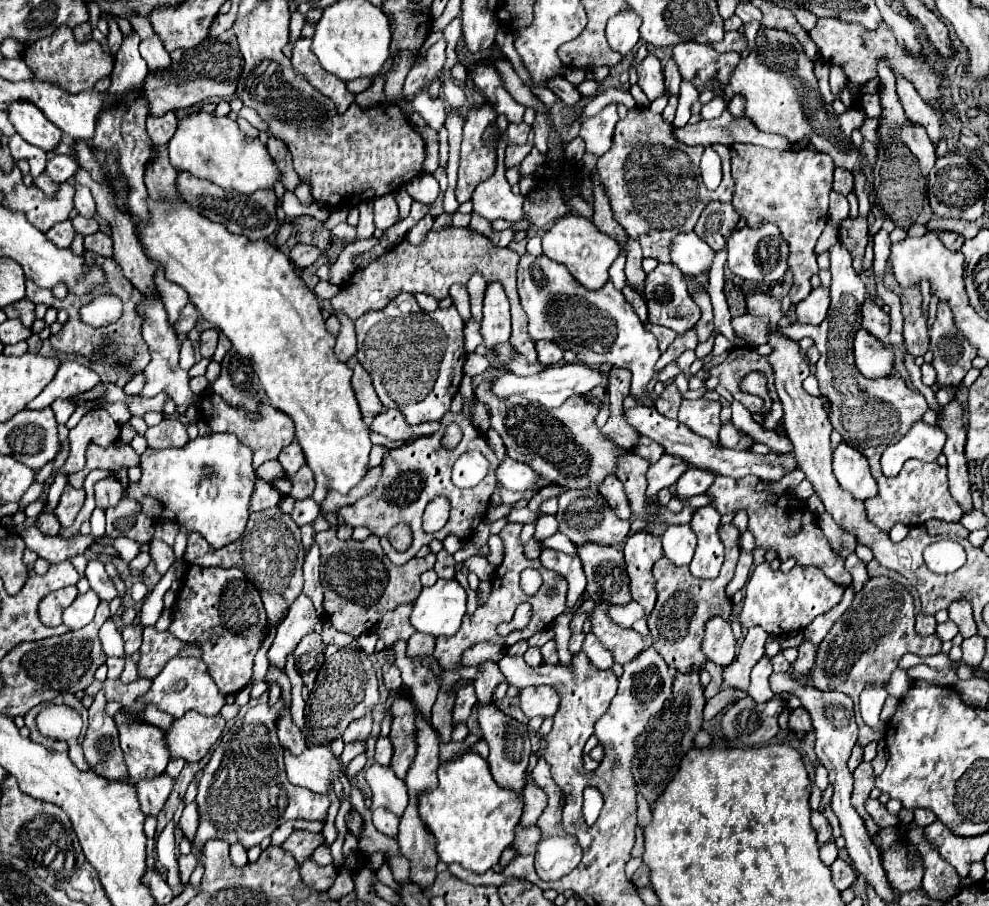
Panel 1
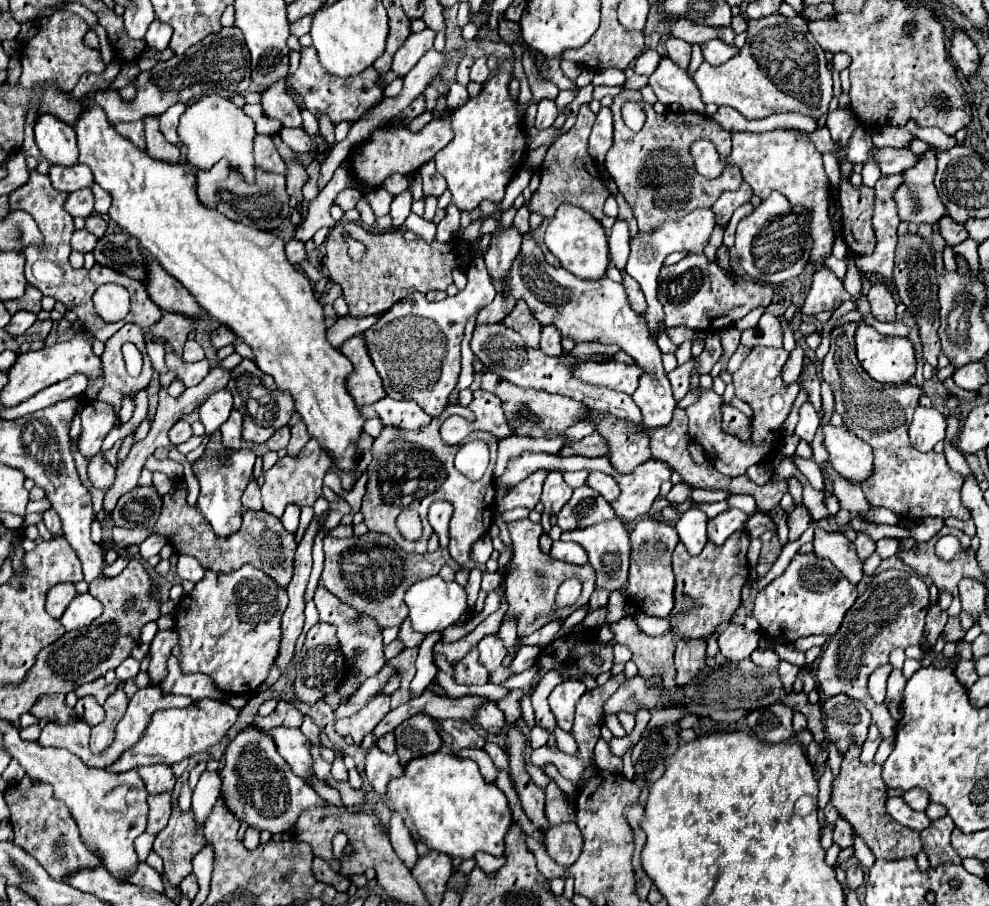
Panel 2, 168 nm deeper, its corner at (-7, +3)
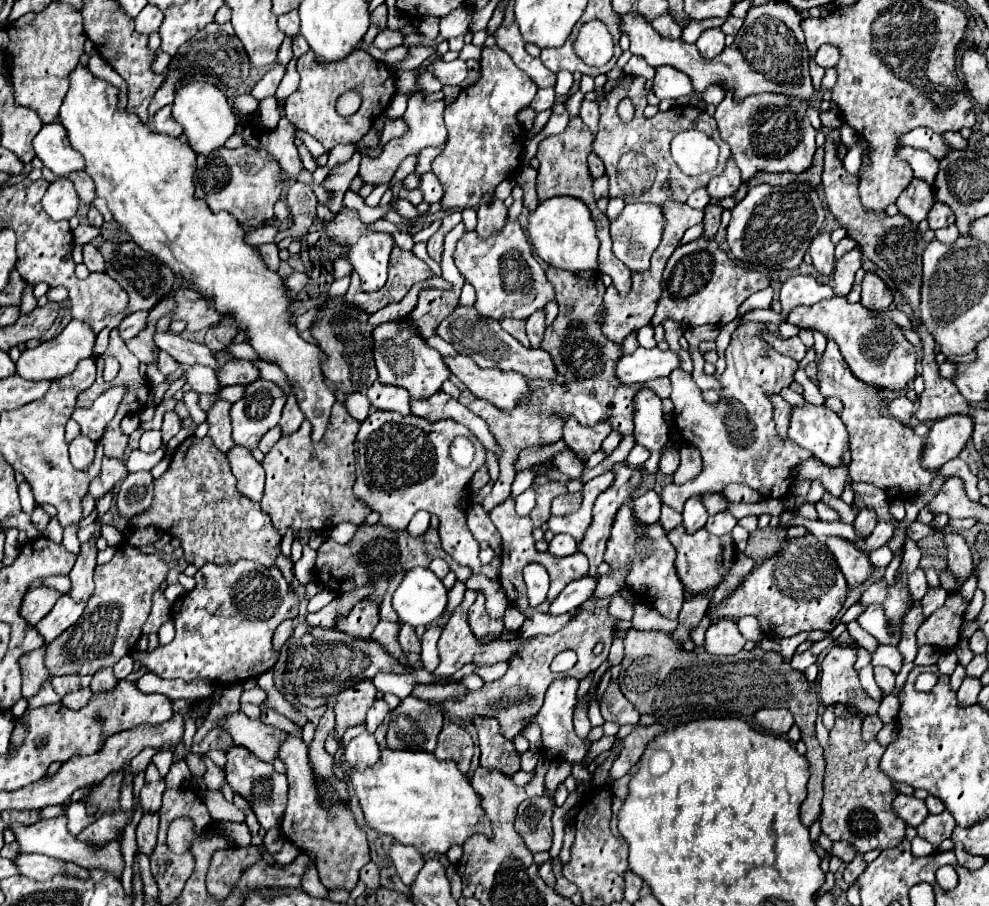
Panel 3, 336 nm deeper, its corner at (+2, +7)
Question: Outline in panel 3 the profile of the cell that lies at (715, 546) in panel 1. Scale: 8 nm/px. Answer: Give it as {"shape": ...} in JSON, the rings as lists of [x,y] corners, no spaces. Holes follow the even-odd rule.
{"shape":[[[720,512],[716,516],[710,516],[708,522],[706,522],[706,530],[716,534],[716,536],[722,536],[722,534],[728,534],[732,532],[732,528],[738,524],[738,520],[730,514],[730,512]]]}

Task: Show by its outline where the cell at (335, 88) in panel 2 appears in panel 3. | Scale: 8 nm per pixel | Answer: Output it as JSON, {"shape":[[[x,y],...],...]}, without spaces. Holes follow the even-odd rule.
{"shape":[[[310,50],[298,58],[298,74],[302,78],[300,88],[286,100],[286,118],[300,130],[312,134],[327,151],[338,144],[358,143],[362,136],[368,134],[372,122],[388,108],[396,92],[396,78],[390,68],[362,50],[354,50],[348,60],[340,60],[336,64],[316,64]],[[348,90],[360,92],[364,100],[360,114],[342,118],[335,109],[336,98]]]}

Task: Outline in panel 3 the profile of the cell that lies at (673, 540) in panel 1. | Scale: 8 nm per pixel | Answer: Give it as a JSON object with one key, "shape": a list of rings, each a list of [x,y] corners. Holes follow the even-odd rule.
{"shape":[[[694,494],[694,496],[690,496],[690,498],[686,500],[682,518],[684,518],[682,524],[684,524],[684,528],[686,528],[688,534],[700,530],[700,528],[706,524],[708,512],[706,512],[706,508],[704,508],[704,504],[702,504],[702,496],[700,496],[700,494]]]}

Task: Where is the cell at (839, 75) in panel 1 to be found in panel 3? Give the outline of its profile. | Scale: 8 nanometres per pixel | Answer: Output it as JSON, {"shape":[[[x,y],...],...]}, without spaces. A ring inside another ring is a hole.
{"shape":[[[824,44],[824,46],[820,46],[820,50],[816,52],[814,62],[816,62],[818,66],[822,66],[822,68],[832,68],[832,66],[836,66],[836,62],[838,62],[838,50],[836,50],[834,46]]]}

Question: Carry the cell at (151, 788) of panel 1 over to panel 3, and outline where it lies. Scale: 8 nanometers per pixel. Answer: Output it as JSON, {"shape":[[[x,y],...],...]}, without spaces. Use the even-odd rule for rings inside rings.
{"shape":[[[144,814],[138,828],[136,828],[136,838],[138,838],[138,852],[150,856],[156,838],[158,838],[158,816],[156,814]]]}

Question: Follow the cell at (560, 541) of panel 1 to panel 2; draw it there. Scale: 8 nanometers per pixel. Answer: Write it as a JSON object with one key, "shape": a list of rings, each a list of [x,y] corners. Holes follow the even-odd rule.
{"shape":[[[551,472],[547,478],[545,478],[545,484],[543,484],[543,494],[541,494],[541,502],[543,502],[544,511],[542,513],[541,525],[543,527],[543,533],[549,534],[551,529],[551,523],[549,521],[553,513],[557,514],[563,504],[571,498],[571,488],[565,484],[565,480],[561,478],[561,472]]]}

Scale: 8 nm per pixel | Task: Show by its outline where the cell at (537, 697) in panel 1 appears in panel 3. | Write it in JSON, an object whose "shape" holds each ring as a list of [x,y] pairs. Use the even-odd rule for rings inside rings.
{"shape":[[[558,678],[552,682],[552,686],[546,692],[546,700],[542,710],[536,716],[536,722],[542,730],[542,750],[550,752],[554,760],[566,760],[568,764],[578,764],[588,752],[588,744],[600,740],[604,736],[602,728],[592,728],[588,738],[578,738],[572,726],[572,710],[576,706],[576,692],[578,692],[580,682],[576,678]]]}

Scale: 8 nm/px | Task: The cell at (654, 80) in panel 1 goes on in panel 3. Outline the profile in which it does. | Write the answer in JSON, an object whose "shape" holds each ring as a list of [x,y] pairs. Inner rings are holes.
{"shape":[[[662,66],[656,70],[652,90],[660,100],[664,100],[664,98],[676,100],[676,98],[688,96],[692,92],[692,82],[682,72],[676,72],[676,68]]]}

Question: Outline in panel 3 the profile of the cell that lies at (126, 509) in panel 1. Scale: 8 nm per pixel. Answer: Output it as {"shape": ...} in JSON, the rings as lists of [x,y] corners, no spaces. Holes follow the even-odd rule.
{"shape":[[[150,472],[128,474],[116,494],[116,506],[122,518],[134,518],[140,512],[146,512],[152,504],[152,484],[154,478]]]}

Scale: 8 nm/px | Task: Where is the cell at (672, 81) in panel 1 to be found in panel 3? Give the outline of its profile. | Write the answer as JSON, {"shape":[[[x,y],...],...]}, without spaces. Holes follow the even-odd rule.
{"shape":[[[658,16],[658,20],[652,22],[652,28],[656,28],[664,38],[678,38],[682,34],[680,26],[670,16]]]}

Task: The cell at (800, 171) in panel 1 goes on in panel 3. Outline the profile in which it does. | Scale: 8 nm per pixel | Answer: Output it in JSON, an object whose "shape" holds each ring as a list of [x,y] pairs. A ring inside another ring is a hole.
{"shape":[[[734,92],[716,106],[716,122],[724,142],[730,144],[732,158],[738,162],[742,180],[746,182],[756,172],[792,172],[802,174],[812,166],[816,152],[816,130],[806,118],[806,100],[776,96],[772,92],[748,96],[742,102],[734,100]]]}

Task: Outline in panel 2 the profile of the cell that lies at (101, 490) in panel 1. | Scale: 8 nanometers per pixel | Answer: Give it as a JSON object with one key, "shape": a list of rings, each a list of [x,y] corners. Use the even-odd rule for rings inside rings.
{"shape":[[[101,452],[91,458],[91,462],[89,462],[89,480],[93,482],[95,488],[99,488],[99,490],[111,488],[113,486],[113,476],[115,476],[115,468],[103,460]]]}

